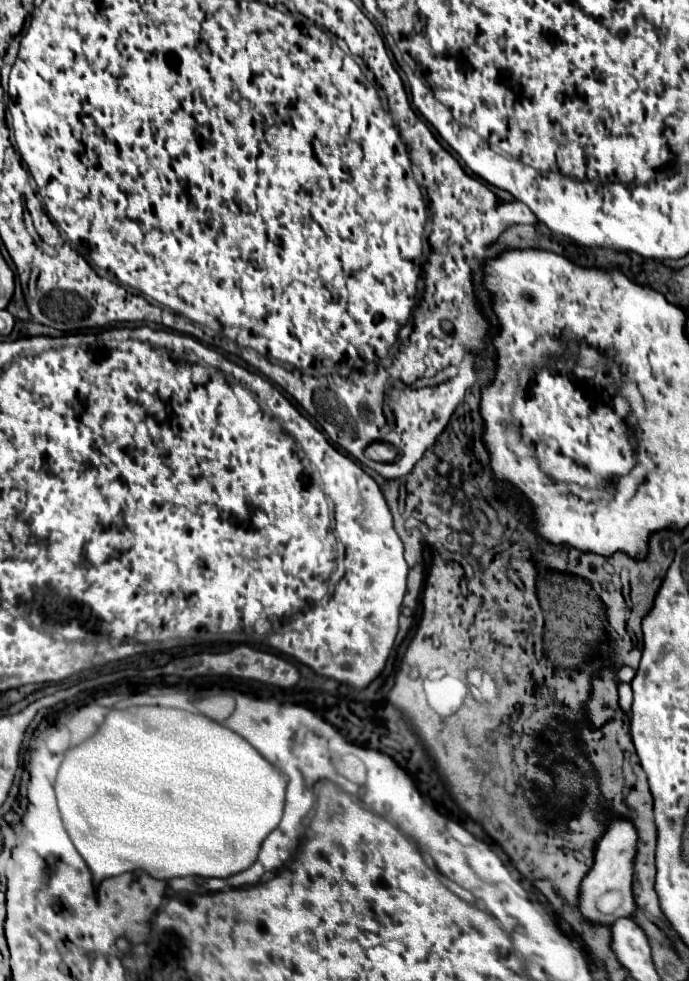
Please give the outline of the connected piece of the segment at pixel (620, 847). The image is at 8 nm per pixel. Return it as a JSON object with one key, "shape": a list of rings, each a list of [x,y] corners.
{"shape":[[[616,818],[610,822],[608,830],[598,842],[596,854],[594,854],[594,866],[584,876],[582,886],[578,890],[578,910],[582,916],[592,924],[604,924],[612,926],[618,918],[632,916],[636,910],[636,904],[632,902],[632,860],[636,854],[636,828],[626,818]]]}

